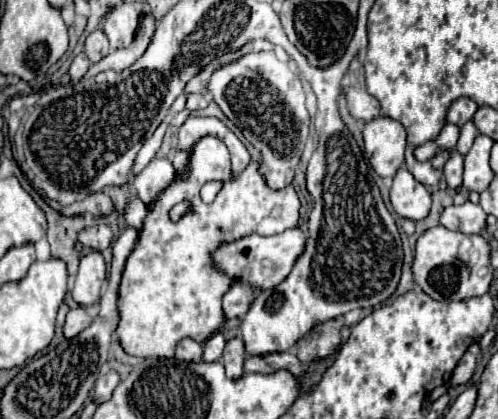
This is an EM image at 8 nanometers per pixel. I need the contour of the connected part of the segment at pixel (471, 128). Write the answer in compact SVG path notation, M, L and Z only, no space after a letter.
M468 121L466 125L462 125L462 127L460 127L460 139L458 139L456 149L458 149L462 155L466 155L466 153L470 151L470 147L472 147L476 135L478 135L478 129L476 129L476 125L474 125L472 121Z

